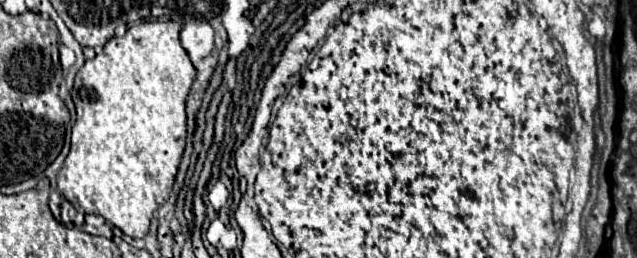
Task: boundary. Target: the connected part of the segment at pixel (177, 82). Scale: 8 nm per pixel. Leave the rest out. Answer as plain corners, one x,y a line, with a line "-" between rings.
141,22
133,28
129,28
125,32
125,36
121,38
111,38
103,52
99,52
93,60
85,60
83,68
77,72
75,76
75,88
71,90
73,102
75,102
75,110
77,110
77,122
73,124
73,136
71,136
71,152
65,158
65,164
61,168
61,172
57,174
57,190
63,198
67,198
79,212
86,214
95,214
103,216
107,222
115,224
123,234
131,236
131,238
145,238
149,232
149,224
153,214
157,212
157,208
169,198
171,188
175,184
177,170
179,170
179,162
185,150
185,138
187,138
187,116
185,116
185,100
187,94
191,90
191,84
195,80
195,66
191,64
187,52
183,50
181,42
179,42
179,30
181,26
177,22

